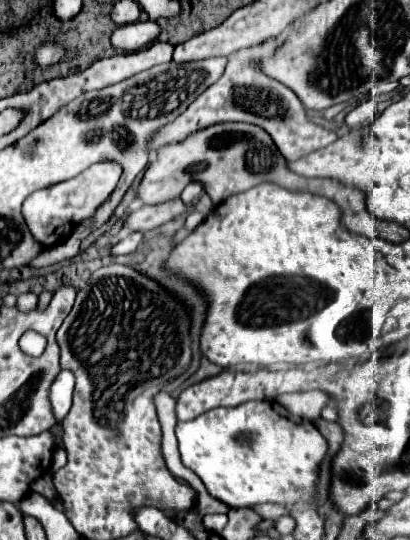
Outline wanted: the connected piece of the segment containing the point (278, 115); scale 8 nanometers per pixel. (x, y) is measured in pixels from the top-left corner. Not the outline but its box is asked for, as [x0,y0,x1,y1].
[151,39,337,161]

